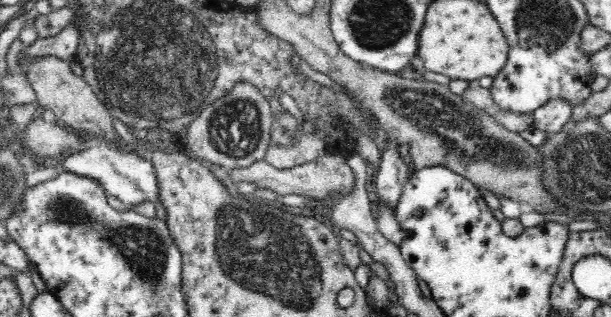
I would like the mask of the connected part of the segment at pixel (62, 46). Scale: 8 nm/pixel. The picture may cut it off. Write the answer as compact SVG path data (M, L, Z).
M72 21L54 37L40 38L21 51L26 56L54 55L68 61L76 55L80 45L80 26Z

